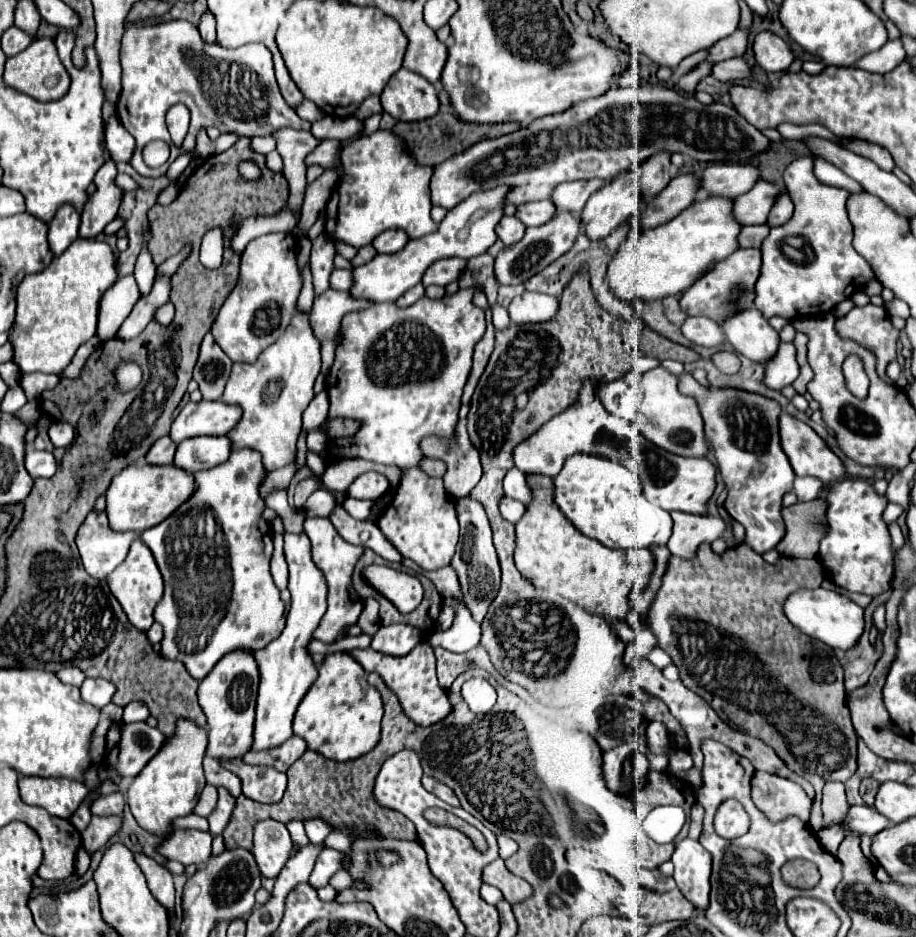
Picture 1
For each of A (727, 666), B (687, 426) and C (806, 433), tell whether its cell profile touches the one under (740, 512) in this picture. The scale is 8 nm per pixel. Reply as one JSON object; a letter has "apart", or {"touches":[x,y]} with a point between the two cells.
{"A":{"touches":[752,548]},"B":{"touches":[698,410]},"C":{"touches":[782,447]}}

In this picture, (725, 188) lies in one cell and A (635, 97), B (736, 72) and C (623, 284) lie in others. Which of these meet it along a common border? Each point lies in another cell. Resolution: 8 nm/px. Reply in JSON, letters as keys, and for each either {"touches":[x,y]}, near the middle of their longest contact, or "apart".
{"A":{"touches":[732,161]},"B":"apart","C":{"touches":[717,195]}}

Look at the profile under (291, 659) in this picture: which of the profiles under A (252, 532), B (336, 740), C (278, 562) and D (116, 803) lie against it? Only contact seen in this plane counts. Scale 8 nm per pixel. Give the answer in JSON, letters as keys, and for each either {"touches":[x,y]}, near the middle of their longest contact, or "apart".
{"A":{"touches":[276,637]},"B":{"touches":[301,698]},"C":{"touches":[285,560]},"D":"apart"}

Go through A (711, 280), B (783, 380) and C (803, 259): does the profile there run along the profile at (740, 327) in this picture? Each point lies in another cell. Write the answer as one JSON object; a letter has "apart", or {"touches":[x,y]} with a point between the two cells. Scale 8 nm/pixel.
{"A":{"touches":[736,313]},"B":{"touches":[774,355]},"C":{"touches":[761,313]}}

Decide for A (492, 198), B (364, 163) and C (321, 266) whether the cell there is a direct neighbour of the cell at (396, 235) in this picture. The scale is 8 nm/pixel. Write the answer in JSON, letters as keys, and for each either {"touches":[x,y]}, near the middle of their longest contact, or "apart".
{"A":{"touches":[394,252]},"B":{"touches":[392,228]},"C":"apart"}

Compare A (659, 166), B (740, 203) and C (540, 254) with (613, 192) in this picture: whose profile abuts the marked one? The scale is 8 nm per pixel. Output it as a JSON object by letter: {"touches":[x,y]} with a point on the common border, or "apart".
{"A":{"touches":[641,192]},"B":"apart","C":{"touches":[581,222]}}

